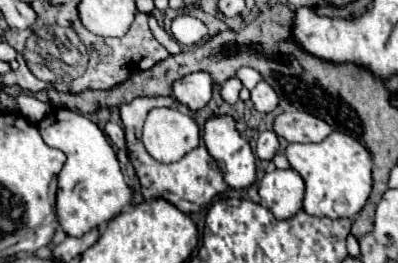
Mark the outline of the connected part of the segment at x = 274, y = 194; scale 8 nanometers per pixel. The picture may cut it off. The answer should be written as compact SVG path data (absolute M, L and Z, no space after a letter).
M274 169L262 177L258 193L278 219L288 219L302 209L304 181L294 169Z

